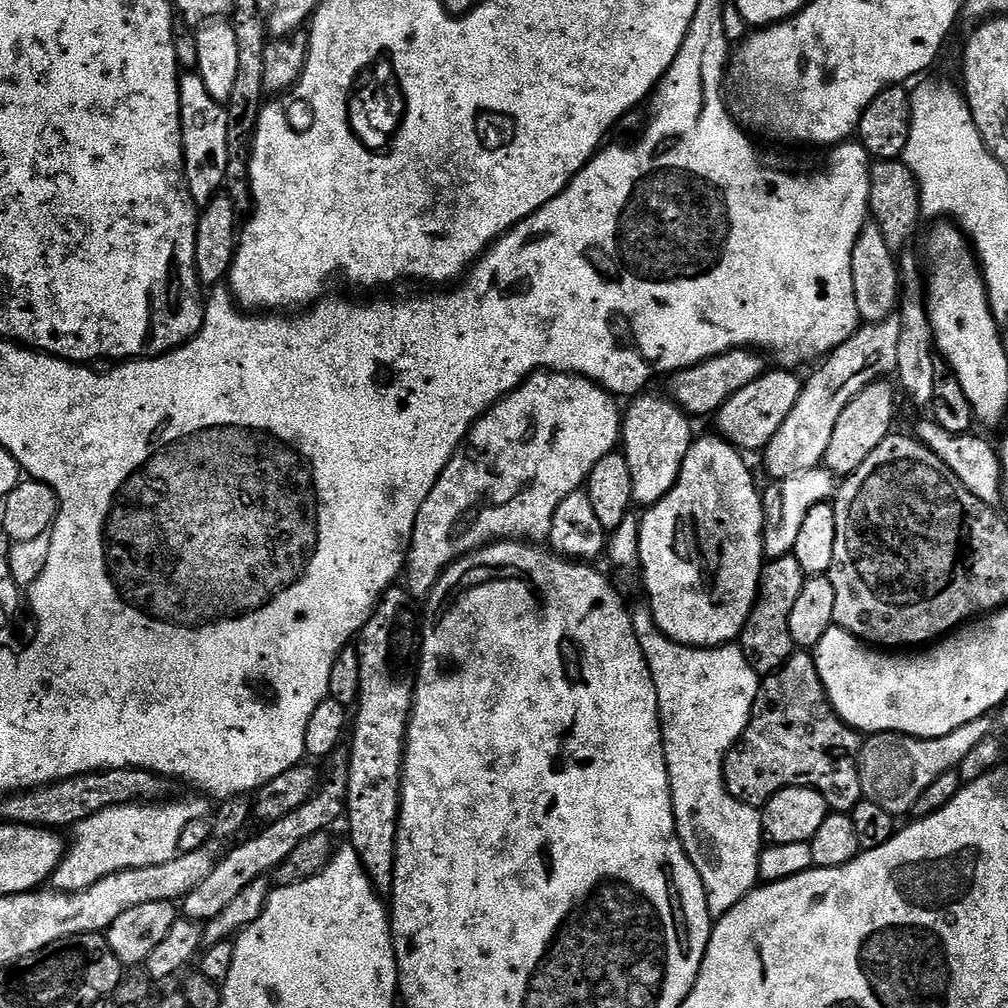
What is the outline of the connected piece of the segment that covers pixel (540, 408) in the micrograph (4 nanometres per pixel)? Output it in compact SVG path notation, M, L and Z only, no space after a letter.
M541 370L533 372L524 383L519 384L509 396L498 401L492 409L481 416L476 421L476 425L468 433L460 449L450 458L446 470L434 482L434 490L430 490L430 498L422 502L422 510L418 510L418 518L414 522L414 534L412 535L412 544L408 548L408 558L406 561L406 587L413 597L426 598L432 593L434 585L440 581L440 576L449 564L455 564L464 556L469 556L471 552L476 552L480 548L486 548L493 542L501 540L519 540L521 542L544 542L547 541L550 534L550 526L554 522L554 510L558 510L558 505L565 498L570 498L570 494L581 491L585 487L590 470L606 454L617 451L618 445L622 440L622 408L619 408L617 397L611 392L595 384L593 380L585 380L582 376L574 376L566 372L553 372L551 370Z

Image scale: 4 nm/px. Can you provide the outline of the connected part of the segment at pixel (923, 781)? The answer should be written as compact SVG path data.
M980 716L974 722L966 722L966 726L958 726L958 730L954 730L950 734L946 734L942 738L930 738L929 740L919 740L916 736L903 736L897 732L873 732L861 743L860 746L860 781L862 782L862 790L864 791L863 799L874 802L874 806L882 806L882 810L886 810L892 816L897 818L906 817L911 813L914 802L918 802L918 798L922 798L922 794L926 790L926 786L930 786L930 782L934 782L942 774L959 769L962 758L966 758L966 754L970 754L970 750L974 750L974 746L978 746L978 742L985 740L987 736L993 735L994 724L992 728L991 719L988 716Z

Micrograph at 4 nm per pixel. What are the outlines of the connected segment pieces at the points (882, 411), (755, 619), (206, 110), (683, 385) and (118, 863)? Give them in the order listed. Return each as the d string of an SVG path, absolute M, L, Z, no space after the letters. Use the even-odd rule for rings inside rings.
M887 379L875 380L842 414L838 417L838 422L834 425L834 434L830 438L830 446L826 446L823 467L827 468L833 476L837 478L847 478L882 446L882 442L887 436L893 435L892 419L896 416L896 392L897 389L888 385Z
M794 554L768 560L764 565L760 575L760 593L756 595L756 604L738 641L744 657L761 677L777 672L792 656L794 645L790 638L790 610L794 610L794 602L798 602L798 594L802 594L805 579L806 573Z
M198 74L180 78L180 125L184 147L184 177L190 198L197 206L207 206L225 187L228 165L228 110L206 90L206 82Z
M735 348L722 356L715 356L709 360L697 360L688 368L682 368L667 377L669 392L667 395L672 403L688 413L689 417L715 417L721 406L730 398L734 398L734 394L738 394L738 390L750 386L750 382L764 375L766 365L763 358L765 359L759 351Z
M180 800L177 804L168 803L164 802L159 806L152 802L114 806L75 825L73 832L76 833L73 834L72 840L70 836L70 843L64 853L64 860L57 866L56 873L52 875L51 887L58 892L80 892L84 888L94 886L94 882L98 882L102 877L115 872L125 872L131 868L154 866L167 860L173 860L179 853L179 839L182 830L194 819L207 817L210 808L207 808L200 800Z

